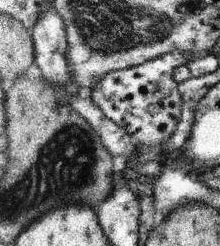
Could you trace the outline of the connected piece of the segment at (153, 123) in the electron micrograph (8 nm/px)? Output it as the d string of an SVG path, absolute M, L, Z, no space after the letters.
M174 52L138 67L117 70L101 78L89 96L113 122L131 133L141 150L157 148L175 136L183 118L185 99L181 84L173 80L173 72L193 59L195 56L185 52Z

